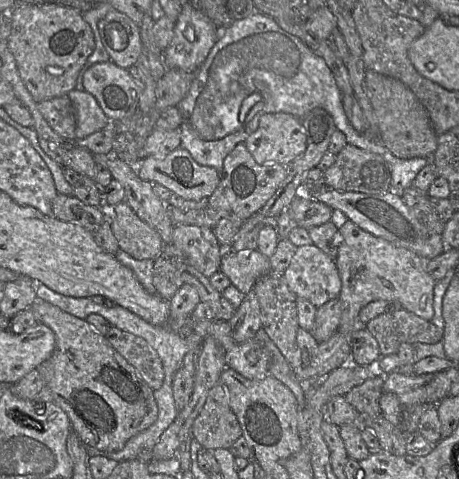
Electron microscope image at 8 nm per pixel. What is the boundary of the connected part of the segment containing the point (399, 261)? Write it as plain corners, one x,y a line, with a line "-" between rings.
346,218
340,219
341,225
338,231
342,238
335,259
341,279
341,291
338,297
341,303
341,318
338,331
351,338
355,329
359,326
358,315
360,310
375,300
398,302
401,308
424,320
431,321
434,316
433,299
436,281
426,272
426,261
430,259
424,259
406,248
397,247
380,237
376,237

